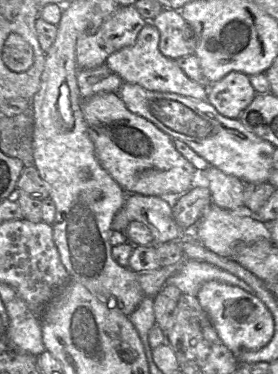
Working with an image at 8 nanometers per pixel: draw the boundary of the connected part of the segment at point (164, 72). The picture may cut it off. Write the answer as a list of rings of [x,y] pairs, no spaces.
[[[146,22],[135,43],[111,54],[105,64],[120,76],[123,82],[137,84],[151,91],[176,93],[198,100],[206,100],[208,87],[188,78],[176,60],[162,55],[159,51],[159,38],[159,30],[151,22]]]

